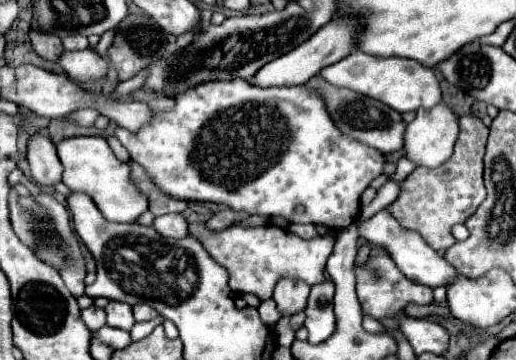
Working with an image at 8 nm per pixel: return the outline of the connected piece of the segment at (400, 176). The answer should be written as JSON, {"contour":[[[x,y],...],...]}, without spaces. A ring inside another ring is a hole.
{"contour":[[[405,156],[401,157],[397,163],[396,171],[394,174],[389,176],[390,179],[395,181],[404,180],[416,166]]]}

